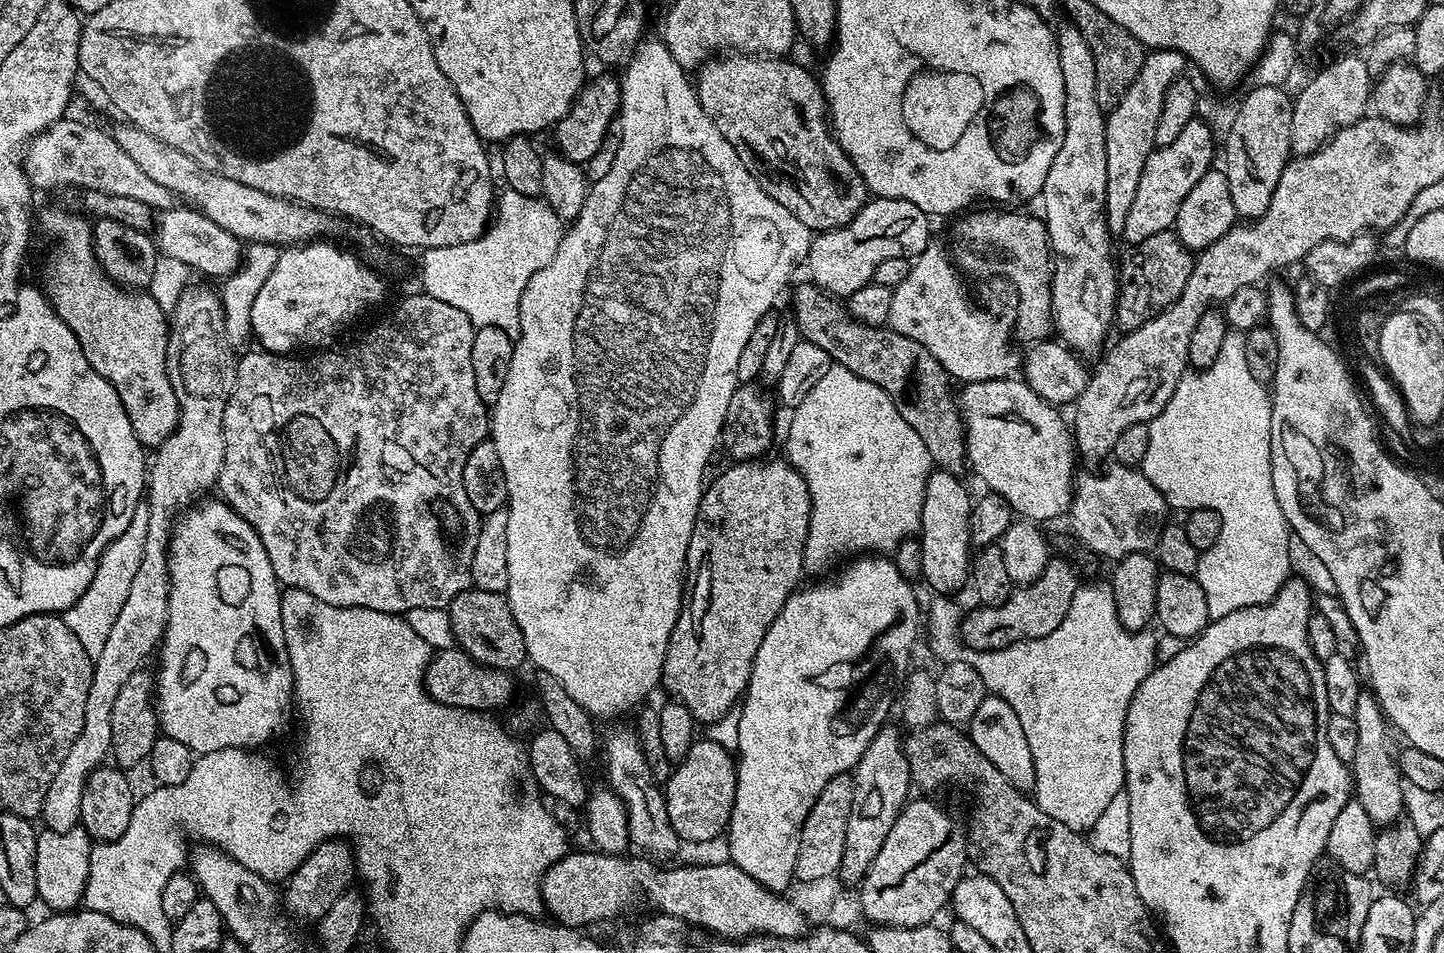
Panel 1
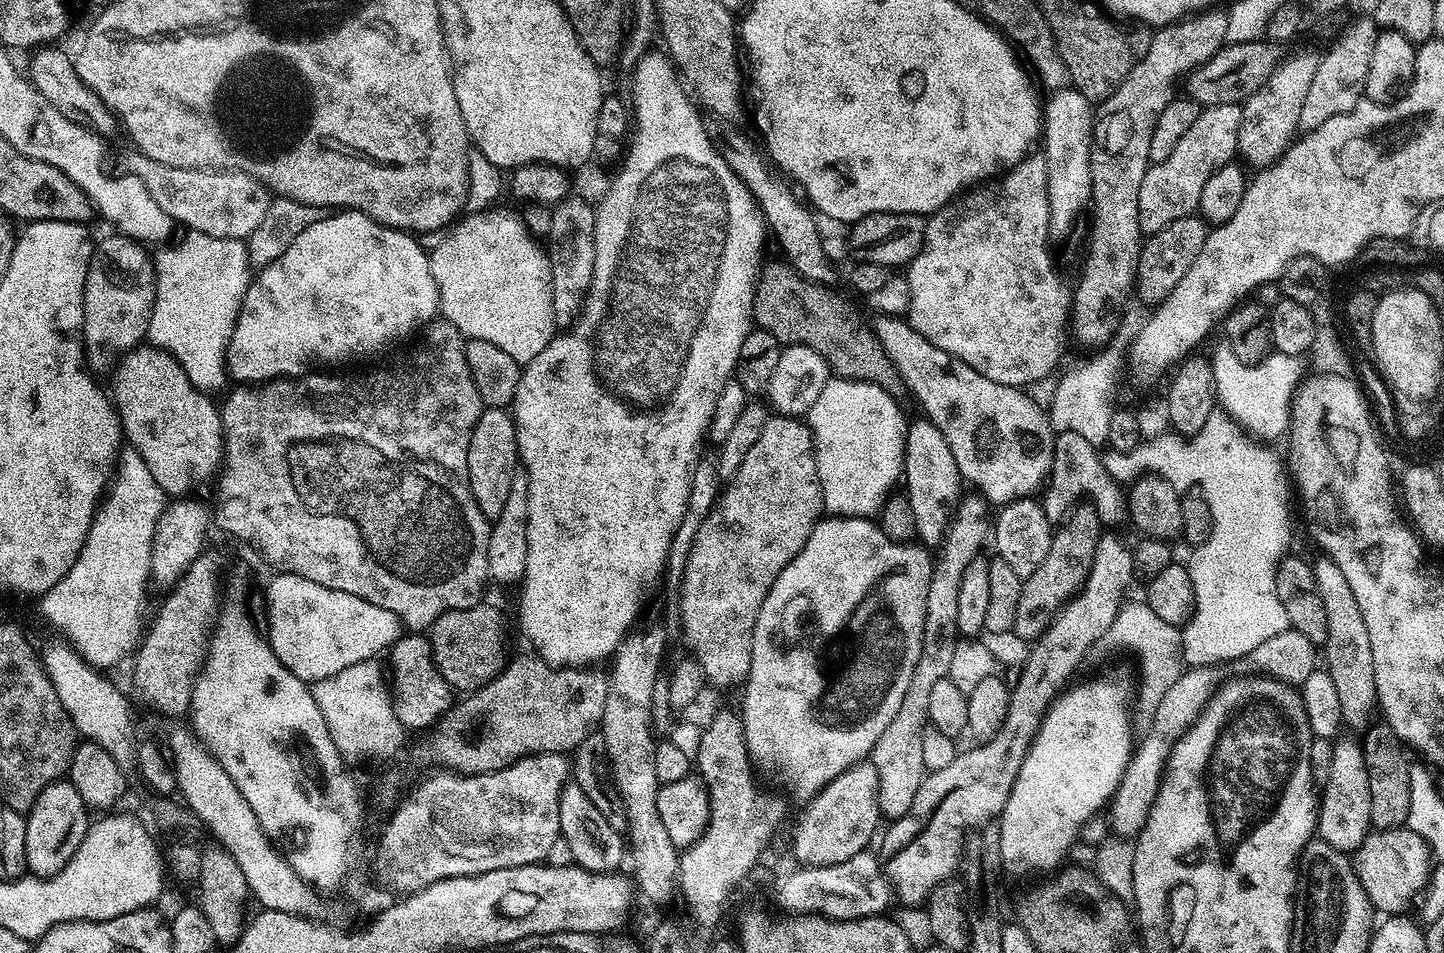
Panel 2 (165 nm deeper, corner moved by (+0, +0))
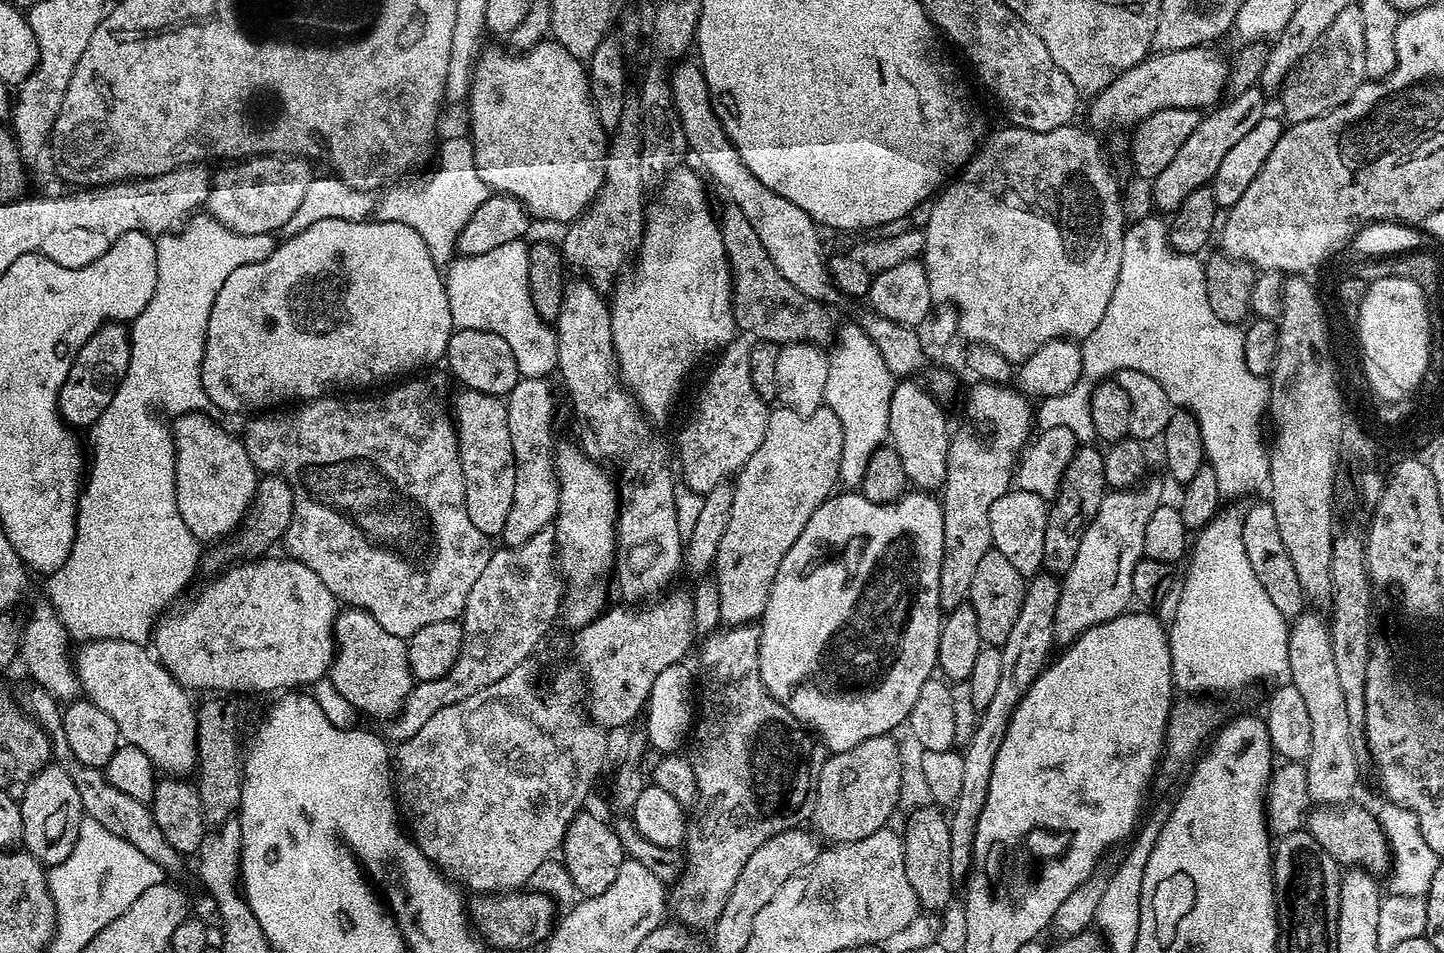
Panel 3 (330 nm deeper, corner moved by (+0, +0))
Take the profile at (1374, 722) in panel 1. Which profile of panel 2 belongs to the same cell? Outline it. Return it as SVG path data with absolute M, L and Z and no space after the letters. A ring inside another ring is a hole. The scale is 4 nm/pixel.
M1320 558L1314 564L1316 593L1322 598L1326 610L1328 633L1322 645L1322 660L1326 670L1334 678L1338 689L1338 702L1342 705L1342 718L1347 727L1367 729L1377 715L1376 683L1374 682L1374 650L1370 650L1370 630L1362 622L1362 610L1358 610L1358 601L1350 591L1342 570L1334 566L1327 558Z

